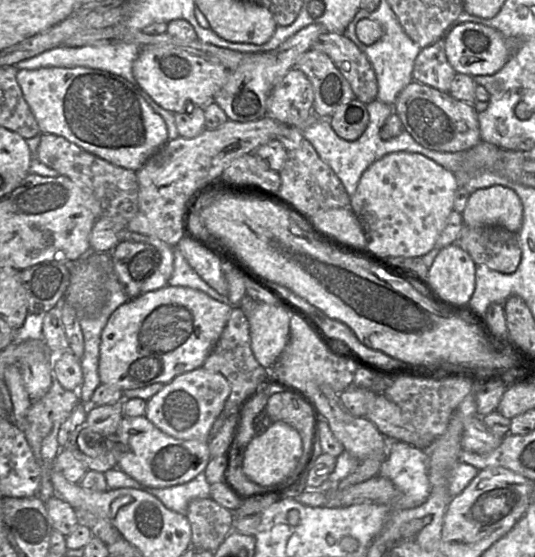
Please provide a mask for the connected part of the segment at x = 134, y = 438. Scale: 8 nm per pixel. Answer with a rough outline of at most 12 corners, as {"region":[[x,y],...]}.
{"region":[[123,416],[117,468],[148,487],[189,482],[211,459],[207,441],[169,436]]}

